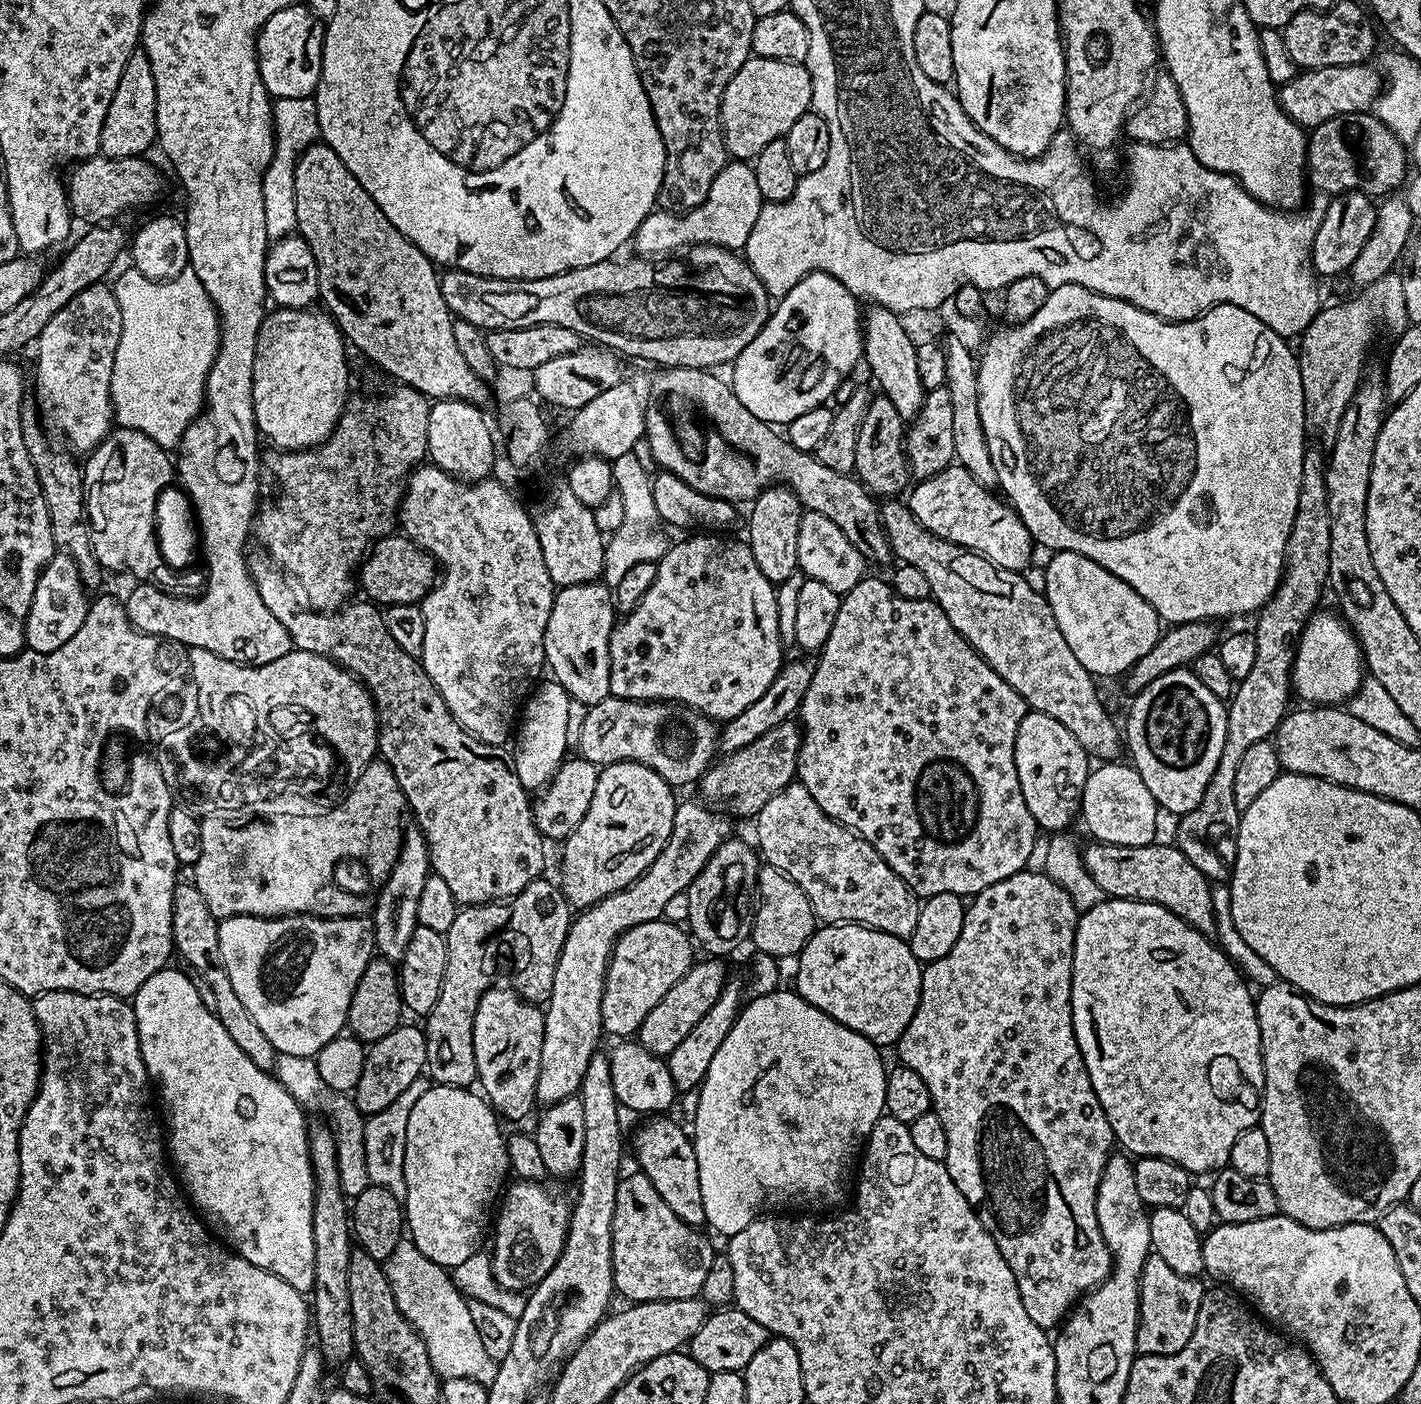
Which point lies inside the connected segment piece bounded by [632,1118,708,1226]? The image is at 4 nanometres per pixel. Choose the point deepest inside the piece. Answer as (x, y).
(666, 1154)

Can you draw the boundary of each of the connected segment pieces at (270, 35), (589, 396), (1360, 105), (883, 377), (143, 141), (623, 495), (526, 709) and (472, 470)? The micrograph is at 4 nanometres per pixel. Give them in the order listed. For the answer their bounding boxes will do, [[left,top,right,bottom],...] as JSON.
[[256,2,324,99],[530,346,621,410],[1278,62,1382,130],[862,304,926,422],[99,50,156,160],[602,454,669,586],[513,680,572,792],[427,400,496,482]]

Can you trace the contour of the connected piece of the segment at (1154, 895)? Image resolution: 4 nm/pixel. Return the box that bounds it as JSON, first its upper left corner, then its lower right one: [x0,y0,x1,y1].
[1083,842,1216,938]

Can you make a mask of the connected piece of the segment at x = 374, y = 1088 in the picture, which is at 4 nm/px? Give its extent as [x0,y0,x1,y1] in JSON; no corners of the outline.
[354,1023,428,1117]

